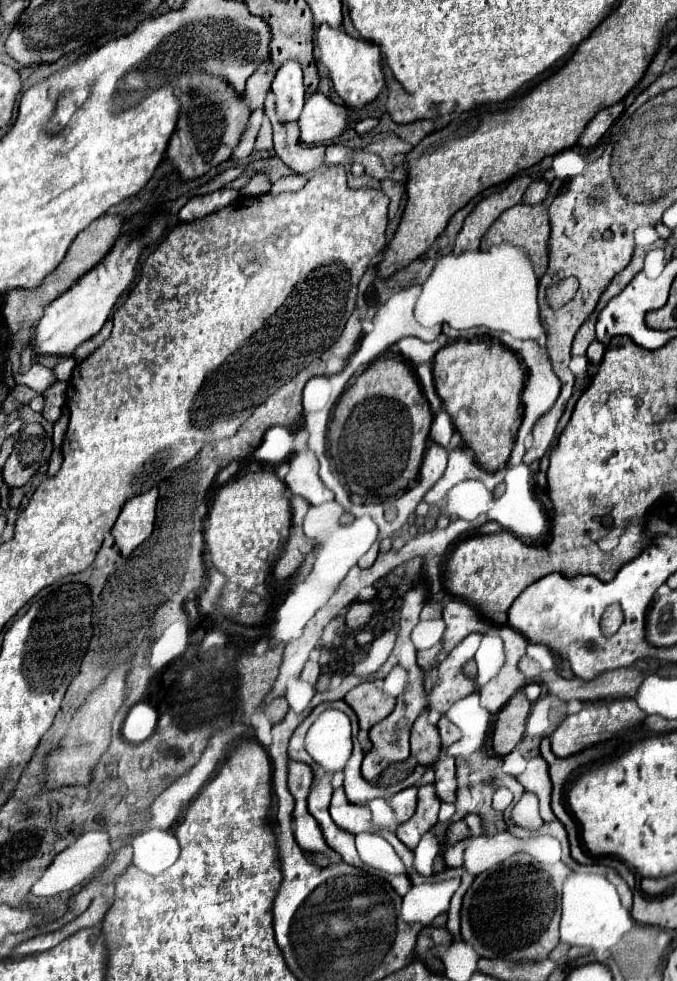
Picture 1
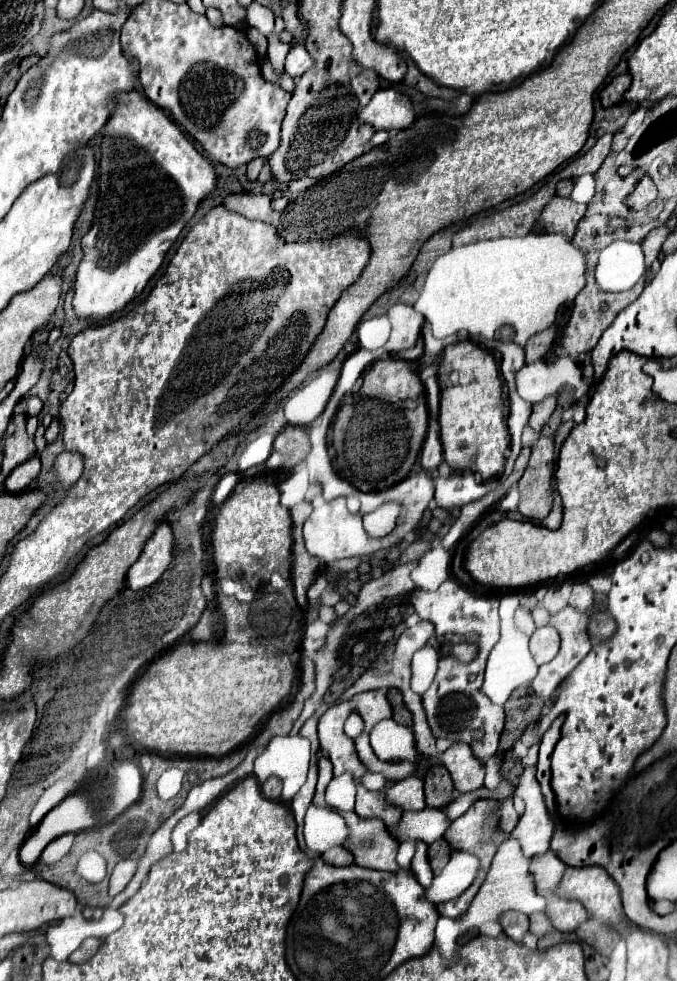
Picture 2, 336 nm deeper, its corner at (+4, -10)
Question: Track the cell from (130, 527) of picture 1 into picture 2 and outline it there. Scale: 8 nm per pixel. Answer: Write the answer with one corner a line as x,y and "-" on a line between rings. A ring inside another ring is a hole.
161,522
151,538
145,542
141,556
127,572
127,586
131,590
143,590
159,580
171,562
173,532
167,522

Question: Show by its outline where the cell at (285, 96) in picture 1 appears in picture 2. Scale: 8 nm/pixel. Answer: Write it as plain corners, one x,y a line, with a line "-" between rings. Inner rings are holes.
297,44
297,46
291,46
289,54
287,54
287,60
285,60
285,72
291,76
291,78
299,78
303,72
307,72
309,68
313,66
313,60
309,56
309,52
305,50
303,44

